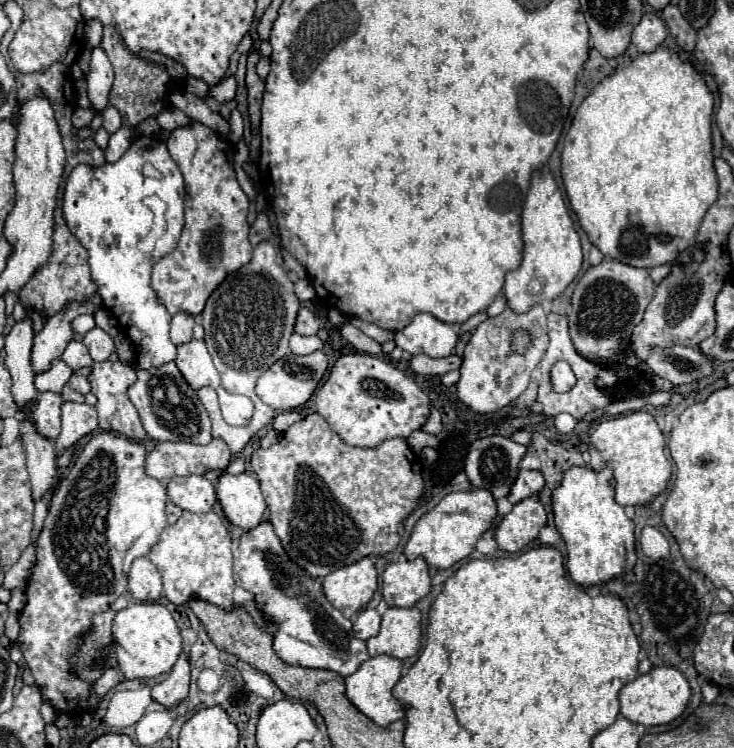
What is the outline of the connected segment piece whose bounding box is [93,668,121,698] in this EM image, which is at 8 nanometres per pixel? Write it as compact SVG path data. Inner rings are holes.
M107 668L105 670L105 674L95 682L95 686L93 686L93 692L97 694L97 696L105 696L113 686L117 686L121 682L121 678L119 678L119 672L115 670L115 668Z

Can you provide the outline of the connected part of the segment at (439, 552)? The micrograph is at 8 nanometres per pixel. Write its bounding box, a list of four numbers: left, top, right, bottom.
[405,490,497,568]

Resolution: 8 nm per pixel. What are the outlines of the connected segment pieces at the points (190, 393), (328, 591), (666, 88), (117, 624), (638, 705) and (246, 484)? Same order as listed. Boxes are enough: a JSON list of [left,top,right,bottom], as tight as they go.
[[129,362,213,444],[323,558,377,618],[561,48,717,268],[113,602,181,680],[619,666,691,726],[217,474,265,530]]

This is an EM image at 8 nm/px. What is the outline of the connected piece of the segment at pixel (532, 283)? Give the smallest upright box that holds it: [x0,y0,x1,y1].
[503,172,583,312]

